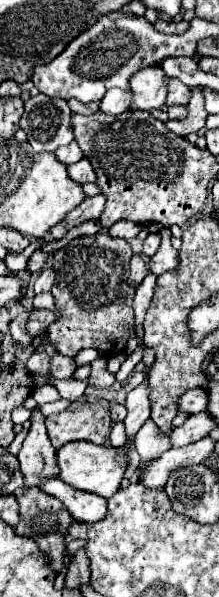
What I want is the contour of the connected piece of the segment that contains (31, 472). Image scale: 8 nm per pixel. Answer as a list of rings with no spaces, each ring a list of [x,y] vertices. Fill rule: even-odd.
[[[36,407],[30,415],[30,431],[24,439],[24,445],[18,453],[18,461],[20,461],[20,469],[26,477],[26,485],[36,485],[42,477],[56,477],[58,475],[58,467],[56,467],[56,449],[52,449],[52,443],[48,441],[48,433],[46,433],[46,425],[44,425],[46,417],[42,415],[42,411]]]

